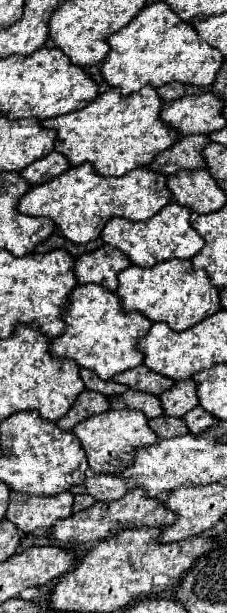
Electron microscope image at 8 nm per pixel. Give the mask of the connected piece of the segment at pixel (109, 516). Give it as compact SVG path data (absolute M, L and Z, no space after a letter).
M132 489L118 501L94 503L86 511L72 513L68 519L56 521L50 527L48 537L54 541L60 541L64 545L82 545L82 543L94 543L98 539L106 539L106 535L112 535L114 531L128 529L128 527L166 527L166 525L174 523L174 519L176 519L176 515L172 511L168 511L160 501L154 501L154 499L146 497L142 491Z

